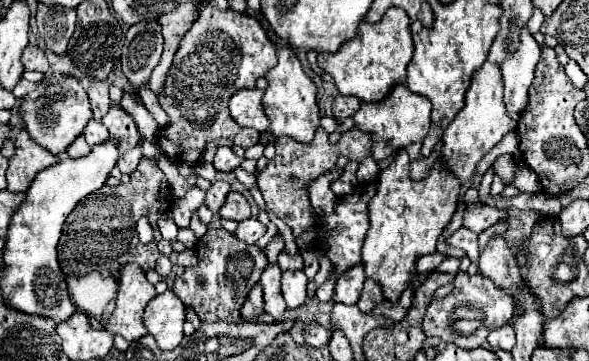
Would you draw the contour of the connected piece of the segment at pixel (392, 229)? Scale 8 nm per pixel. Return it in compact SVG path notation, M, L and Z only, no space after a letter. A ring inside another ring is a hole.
M403 150L391 162L389 168L381 170L377 194L369 202L371 226L361 248L361 258L365 276L381 286L383 298L387 302L395 304L401 298L401 294L411 286L411 280L417 276L417 258L433 254L437 250L437 238L451 222L457 210L459 190L461 182L447 168L441 168L441 160L437 160L437 164L425 180L411 180L409 156Z

